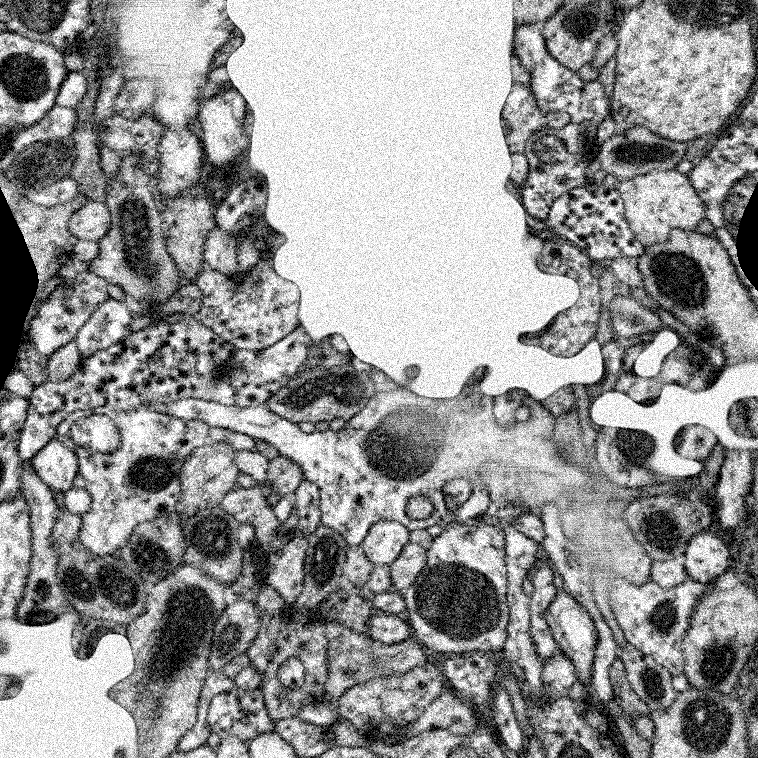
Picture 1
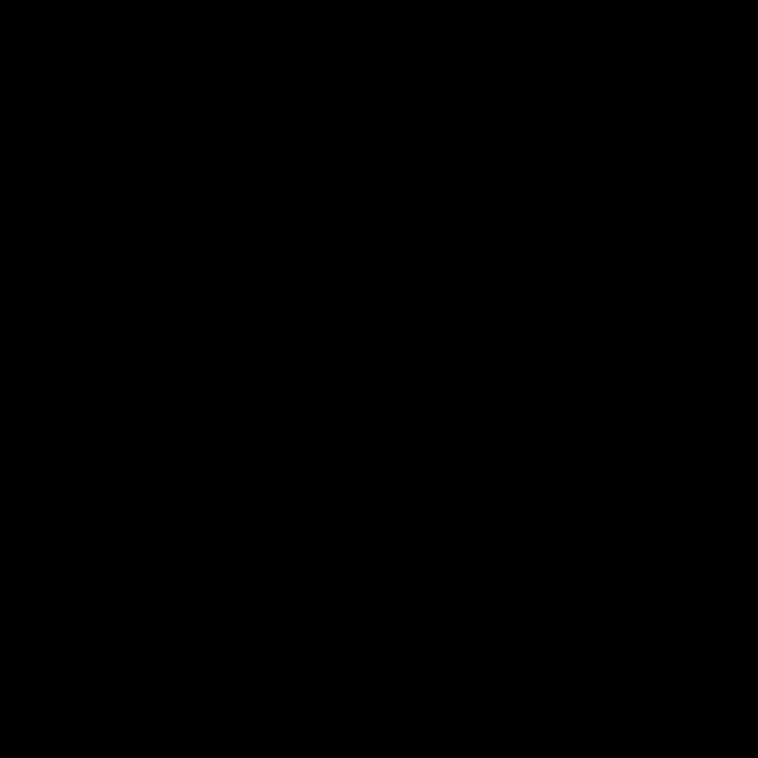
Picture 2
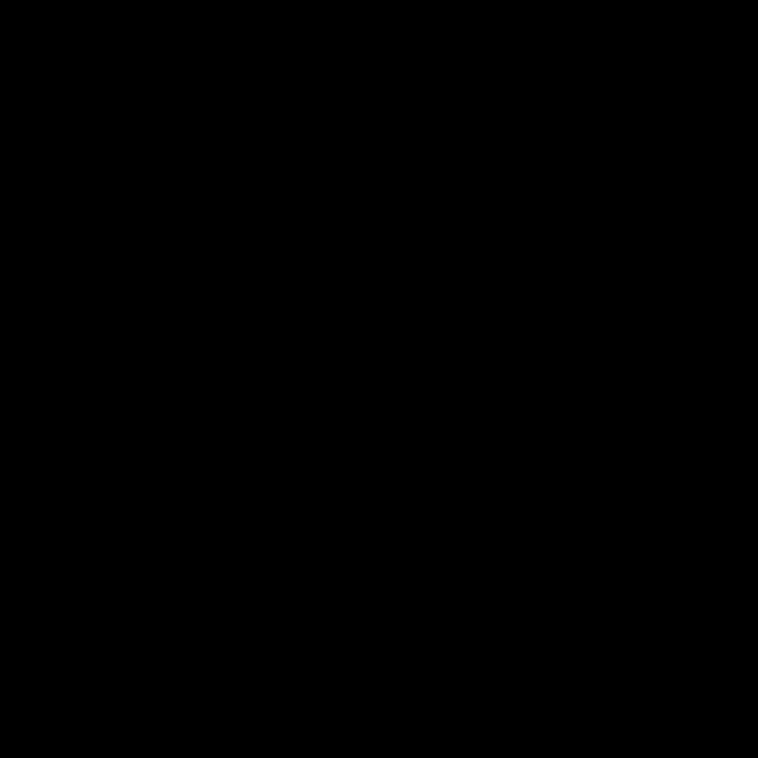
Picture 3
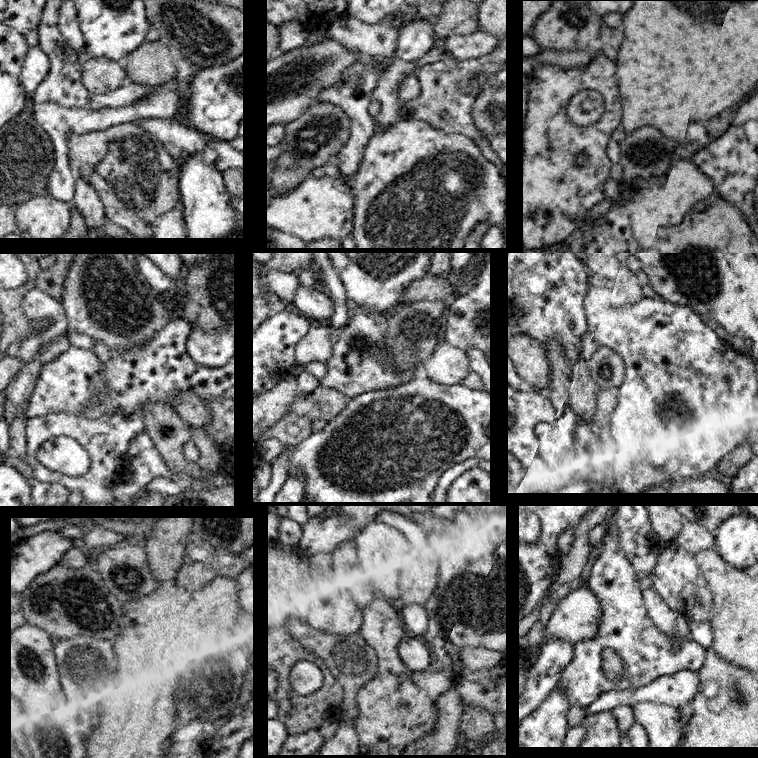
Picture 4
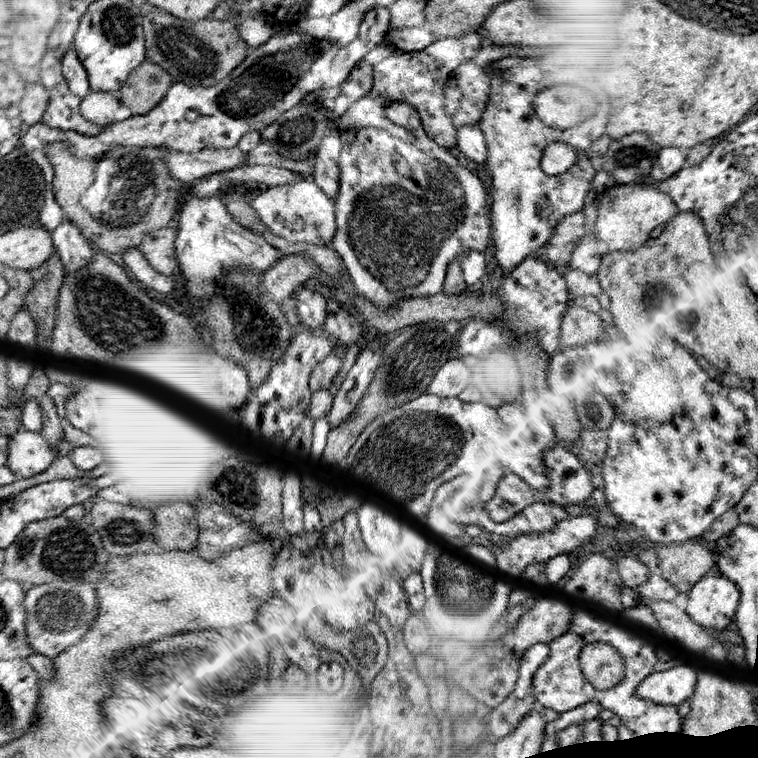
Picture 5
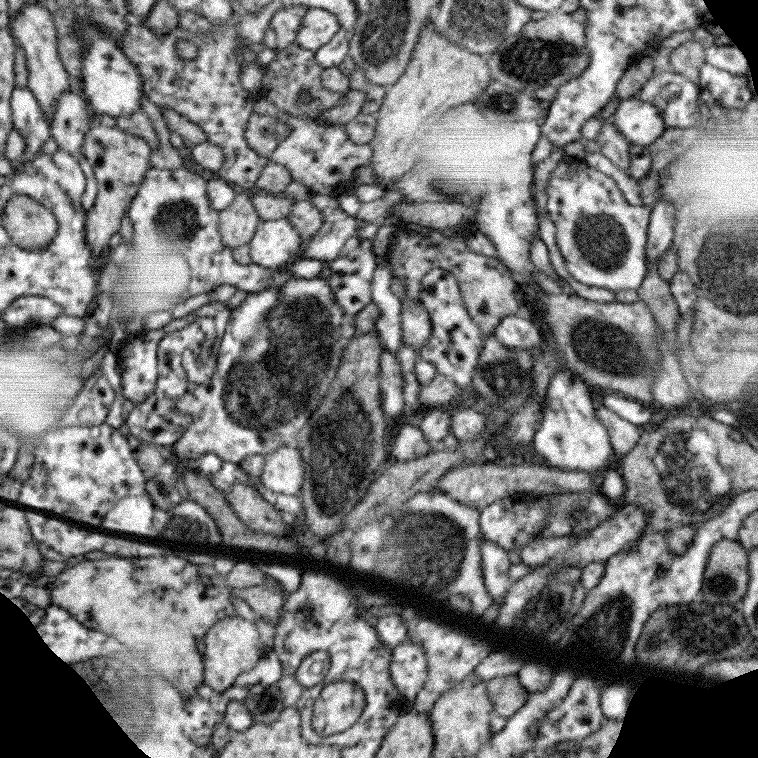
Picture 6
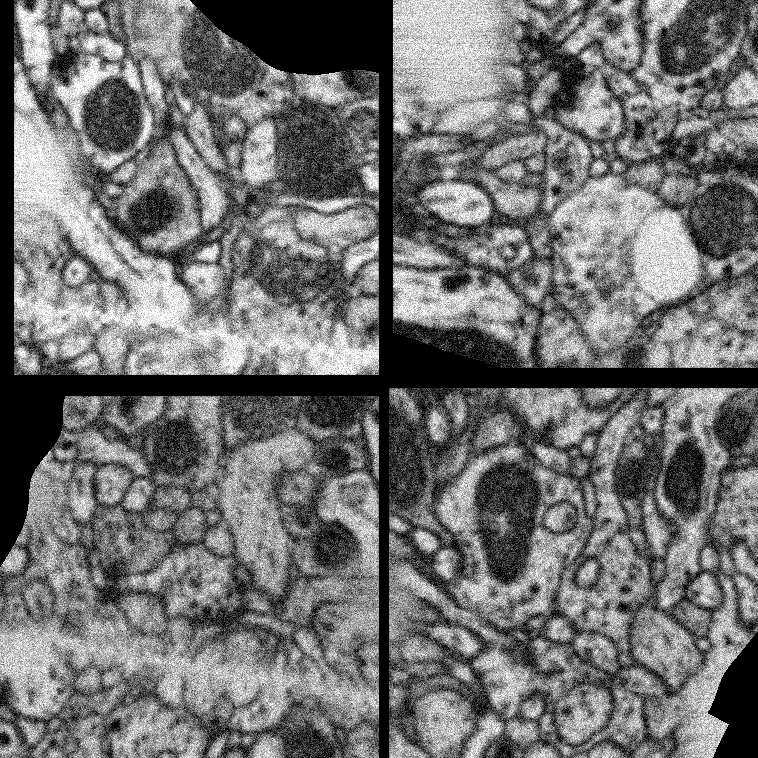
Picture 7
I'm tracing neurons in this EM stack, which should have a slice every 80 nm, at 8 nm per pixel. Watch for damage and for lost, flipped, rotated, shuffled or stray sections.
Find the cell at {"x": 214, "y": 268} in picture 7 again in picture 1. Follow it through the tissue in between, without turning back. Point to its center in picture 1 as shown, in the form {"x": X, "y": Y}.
{"x": 221, "y": 254}

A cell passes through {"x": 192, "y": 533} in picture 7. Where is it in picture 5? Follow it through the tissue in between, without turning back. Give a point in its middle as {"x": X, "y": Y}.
{"x": 368, "y": 651}

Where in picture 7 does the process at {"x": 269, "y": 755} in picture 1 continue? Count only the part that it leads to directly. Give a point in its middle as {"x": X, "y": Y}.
{"x": 110, "y": 482}

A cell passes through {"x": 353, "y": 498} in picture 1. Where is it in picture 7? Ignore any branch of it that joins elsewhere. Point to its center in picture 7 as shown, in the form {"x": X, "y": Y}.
{"x": 693, "y": 11}

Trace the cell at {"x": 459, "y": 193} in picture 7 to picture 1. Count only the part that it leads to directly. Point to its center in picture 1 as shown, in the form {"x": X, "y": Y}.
{"x": 708, "y": 556}

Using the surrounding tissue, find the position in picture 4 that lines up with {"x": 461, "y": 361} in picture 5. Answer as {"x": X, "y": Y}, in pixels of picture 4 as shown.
{"x": 460, "y": 344}

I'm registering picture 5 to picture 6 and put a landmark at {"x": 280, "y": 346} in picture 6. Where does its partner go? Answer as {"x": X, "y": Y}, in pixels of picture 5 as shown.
{"x": 391, "y": 476}

